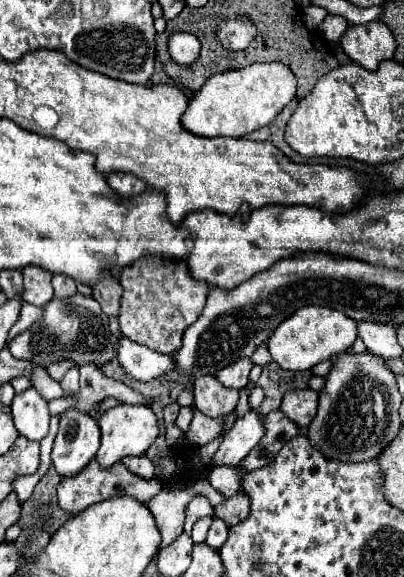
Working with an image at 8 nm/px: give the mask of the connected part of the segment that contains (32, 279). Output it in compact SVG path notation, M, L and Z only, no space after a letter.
M23 267L23 301L35 307L45 307L53 299L53 285L49 271L43 267Z

